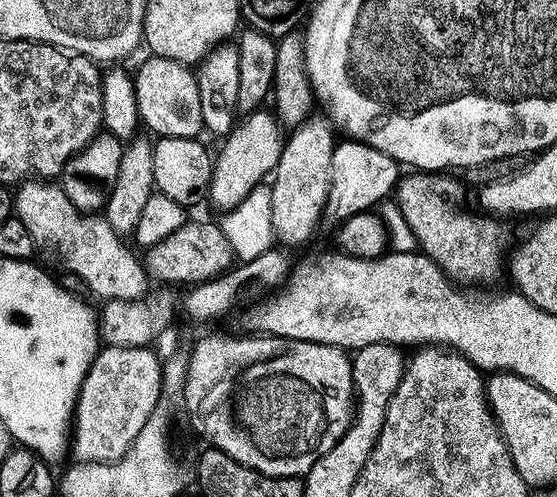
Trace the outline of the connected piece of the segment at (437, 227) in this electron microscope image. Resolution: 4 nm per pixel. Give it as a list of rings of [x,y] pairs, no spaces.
[[[415,170],[410,173],[412,176],[404,175],[402,179],[400,179],[399,183],[395,185],[393,189],[393,197],[395,196],[395,200],[399,203],[399,212],[403,215],[403,220],[407,223],[407,228],[409,231],[415,235],[415,240],[418,247],[421,249],[424,256],[427,256],[430,260],[434,262],[435,265],[441,269],[446,276],[449,277],[456,285],[459,286],[483,286],[479,284],[491,284],[494,282],[495,279],[498,278],[499,275],[504,275],[505,272],[505,257],[508,255],[509,252],[509,244],[507,248],[507,228],[502,219],[496,218],[490,214],[478,214],[479,216],[470,216],[467,212],[459,212],[455,213],[453,209],[447,205],[447,187],[450,186],[451,180],[449,177],[450,175],[447,174],[440,174],[439,172],[424,172],[422,170]]]

